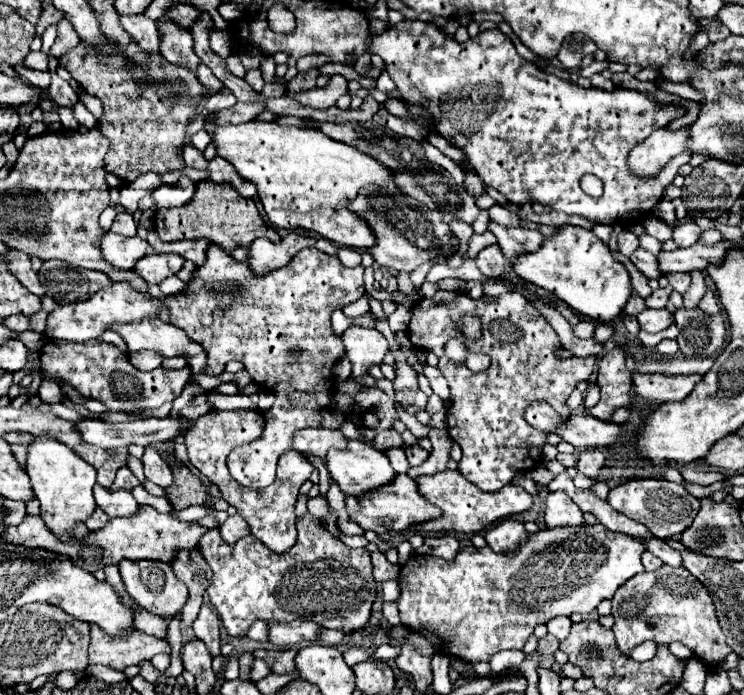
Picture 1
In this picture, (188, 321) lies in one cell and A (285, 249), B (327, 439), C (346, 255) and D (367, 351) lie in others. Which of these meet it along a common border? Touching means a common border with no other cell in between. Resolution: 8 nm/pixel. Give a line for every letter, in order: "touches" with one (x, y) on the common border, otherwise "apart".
A: touches (280, 267)
B: touches (301, 430)
C: touches (345, 265)
D: touches (343, 345)

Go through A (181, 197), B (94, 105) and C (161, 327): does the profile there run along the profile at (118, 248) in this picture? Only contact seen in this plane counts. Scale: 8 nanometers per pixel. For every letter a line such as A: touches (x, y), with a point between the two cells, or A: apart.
A: apart
B: apart
C: apart

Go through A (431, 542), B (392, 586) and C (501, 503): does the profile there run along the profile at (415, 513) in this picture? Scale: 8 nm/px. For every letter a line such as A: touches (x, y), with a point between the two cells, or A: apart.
A: apart
B: apart
C: touches (428, 502)

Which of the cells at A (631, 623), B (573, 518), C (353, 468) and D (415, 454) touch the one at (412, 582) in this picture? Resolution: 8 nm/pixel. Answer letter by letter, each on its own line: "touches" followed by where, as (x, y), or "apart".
A: touches (626, 582)
B: touches (566, 525)
C: apart
D: apart

